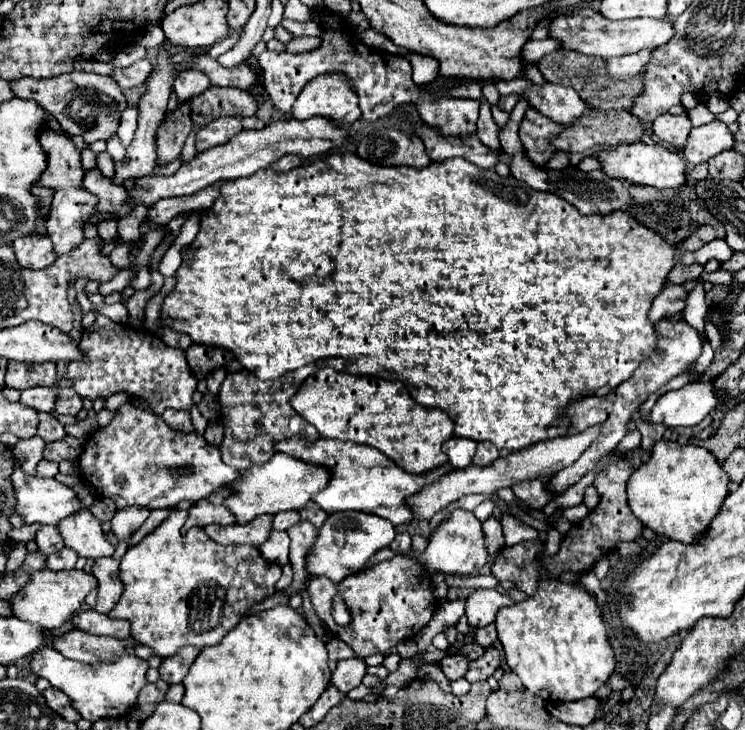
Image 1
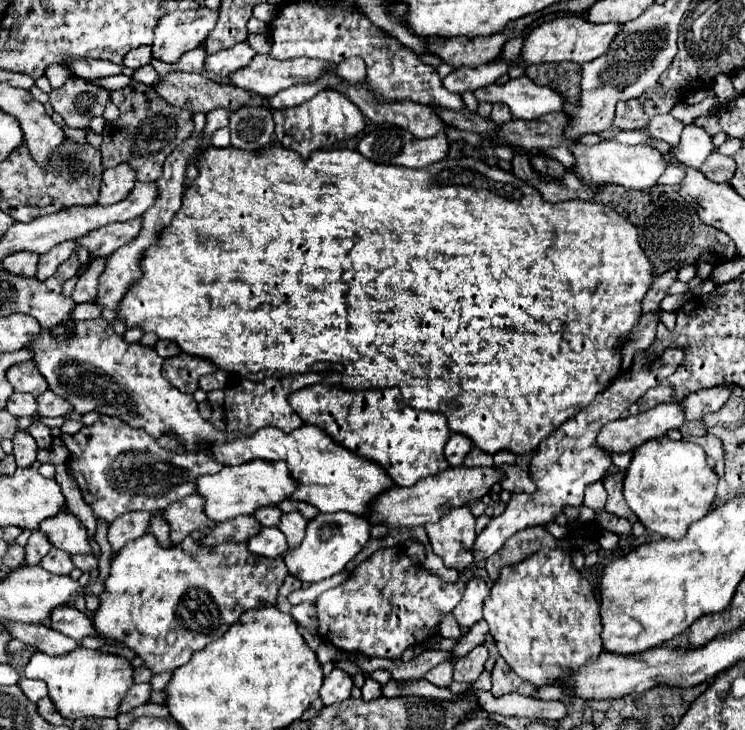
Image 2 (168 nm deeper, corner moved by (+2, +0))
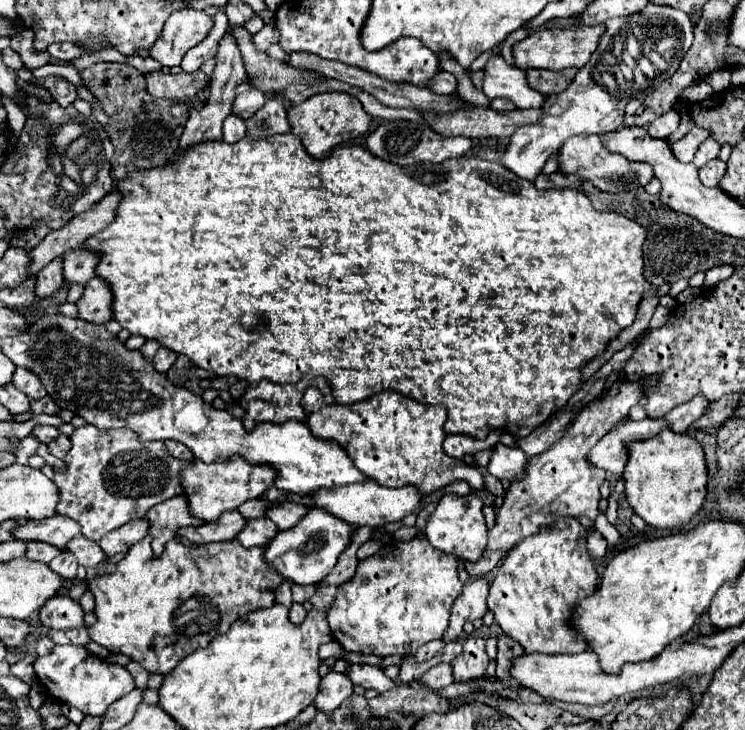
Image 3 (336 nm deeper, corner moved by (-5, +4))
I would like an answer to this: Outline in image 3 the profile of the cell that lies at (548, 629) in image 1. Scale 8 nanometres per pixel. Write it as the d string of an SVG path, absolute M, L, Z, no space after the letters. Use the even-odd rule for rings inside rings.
M560 518L538 534L520 540L504 558L490 586L488 608L506 636L514 636L524 652L580 654L586 652L582 636L572 628L570 616L578 600L596 590L598 572L586 550L588 530L576 518Z

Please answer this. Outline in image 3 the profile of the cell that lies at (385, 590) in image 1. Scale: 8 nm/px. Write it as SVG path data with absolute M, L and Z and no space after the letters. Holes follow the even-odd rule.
M414 538L410 542L388 542L374 556L358 562L358 570L352 580L338 586L338 594L328 610L328 626L336 642L348 652L376 654L376 656L412 656L422 644L442 638L448 628L448 616L452 602L460 596L462 584L458 580L458 558L446 552L438 552L426 538Z

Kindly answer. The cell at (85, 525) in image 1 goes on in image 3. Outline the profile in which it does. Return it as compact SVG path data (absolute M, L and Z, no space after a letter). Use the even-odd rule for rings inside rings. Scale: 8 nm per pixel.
M50 516L50 518L42 518L42 520L28 520L22 526L16 526L12 530L12 536L16 540L38 540L38 542L46 542L52 546L58 546L64 550L64 546L80 536L80 526L66 516Z

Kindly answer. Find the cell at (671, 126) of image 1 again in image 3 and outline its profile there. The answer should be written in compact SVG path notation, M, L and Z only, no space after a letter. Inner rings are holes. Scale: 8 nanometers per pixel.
M670 110L670 112L658 116L652 124L648 124L648 134L652 138L666 140L678 128L678 122L680 122L680 116L674 110Z

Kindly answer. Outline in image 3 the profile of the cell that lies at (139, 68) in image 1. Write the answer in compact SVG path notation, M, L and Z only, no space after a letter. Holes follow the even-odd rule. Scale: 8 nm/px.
M72 42L50 44L50 46L46 48L46 52L48 52L50 56L54 56L56 60L62 60L62 62L68 62L68 60L72 60L72 58L76 58L76 56L82 54L80 48L76 48L76 44L72 44Z

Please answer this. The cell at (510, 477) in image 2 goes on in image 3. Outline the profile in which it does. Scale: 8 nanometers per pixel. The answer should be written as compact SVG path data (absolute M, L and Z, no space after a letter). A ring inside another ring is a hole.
M496 444L490 464L488 464L488 472L496 478L508 478L508 480L516 480L516 476L522 476L522 468L526 464L526 456L524 452L520 452L520 448L508 448L504 444Z

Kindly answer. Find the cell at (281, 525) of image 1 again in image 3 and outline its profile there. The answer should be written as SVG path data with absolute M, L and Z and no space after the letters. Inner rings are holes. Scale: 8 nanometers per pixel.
M256 498L256 500L248 500L248 504L242 504L238 510L244 518L260 518L260 516L264 516L268 506L270 506L270 502Z

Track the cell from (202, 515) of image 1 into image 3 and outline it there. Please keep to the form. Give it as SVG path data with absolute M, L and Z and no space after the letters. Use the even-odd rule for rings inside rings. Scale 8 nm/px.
M174 496L172 500L164 500L164 504L156 504L154 508L148 510L144 518L150 524L148 534L152 536L152 548L156 556L162 554L162 548L168 540L176 538L178 528L202 524L202 520L196 520L188 512L186 496Z

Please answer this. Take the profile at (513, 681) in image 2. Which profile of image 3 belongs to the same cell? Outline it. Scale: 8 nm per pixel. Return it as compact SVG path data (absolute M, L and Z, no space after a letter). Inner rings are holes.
M504 634L498 636L498 656L496 656L498 668L496 668L496 676L500 680L508 678L508 664L512 660L512 656L518 656L520 652L524 652L524 650L516 640L512 640L510 636L504 636Z

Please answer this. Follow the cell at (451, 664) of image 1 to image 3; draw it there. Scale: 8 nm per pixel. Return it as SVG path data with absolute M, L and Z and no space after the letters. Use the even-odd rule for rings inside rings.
M436 664L420 678L420 682L428 688L434 688L434 690L446 688L448 684L454 682L452 680L452 666L450 664Z

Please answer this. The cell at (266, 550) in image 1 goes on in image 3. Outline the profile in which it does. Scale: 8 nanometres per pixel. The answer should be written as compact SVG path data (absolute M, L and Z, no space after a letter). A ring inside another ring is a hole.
M254 518L254 520L248 520L248 524L238 532L236 540L244 548L266 546L268 540L272 540L272 536L276 536L276 532L278 532L278 528L276 528L276 524L272 524L272 520L268 520L268 518Z

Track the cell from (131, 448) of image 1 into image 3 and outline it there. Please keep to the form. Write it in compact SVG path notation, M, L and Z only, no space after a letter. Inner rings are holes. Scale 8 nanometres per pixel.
M86 424L70 434L70 442L72 450L64 458L64 468L54 470L52 478L60 492L56 514L76 520L82 528L82 534L96 542L106 532L118 530L130 520L144 518L152 506L172 496L180 496L180 470L192 464L170 456L160 440L136 440L136 434L128 432L128 428L104 432Z

